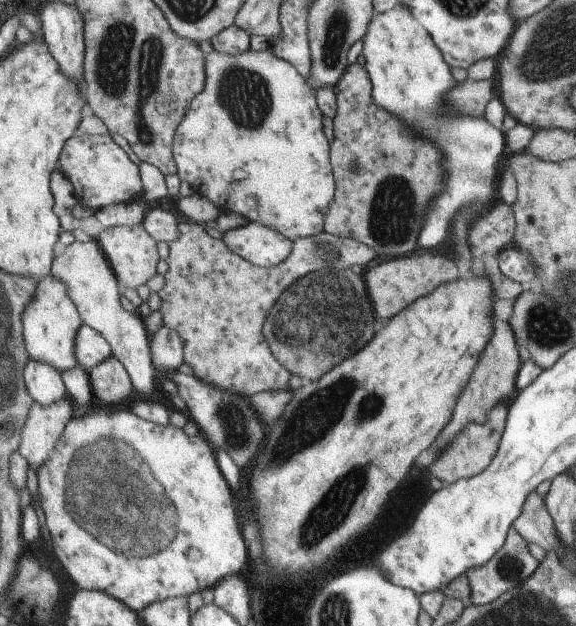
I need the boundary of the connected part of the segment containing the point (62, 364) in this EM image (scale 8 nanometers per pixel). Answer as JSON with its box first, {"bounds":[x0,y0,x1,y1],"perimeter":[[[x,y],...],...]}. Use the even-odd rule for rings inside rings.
{"bounds":[23,274,84,373],"perimeter":[[[50,274],[39,280],[38,286],[36,299],[28,305],[23,315],[24,345],[27,346],[29,359],[48,363],[56,367],[60,373],[80,367],[79,355],[76,354],[76,337],[79,336],[84,323],[68,293],[68,285]]]}

